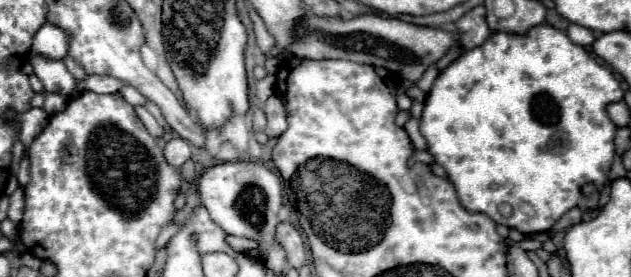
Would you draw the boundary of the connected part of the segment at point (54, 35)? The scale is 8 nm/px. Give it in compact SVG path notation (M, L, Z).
M44 24L32 42L30 54L38 54L38 56L46 56L48 60L62 60L68 52L68 36L64 30L60 30L54 24Z

